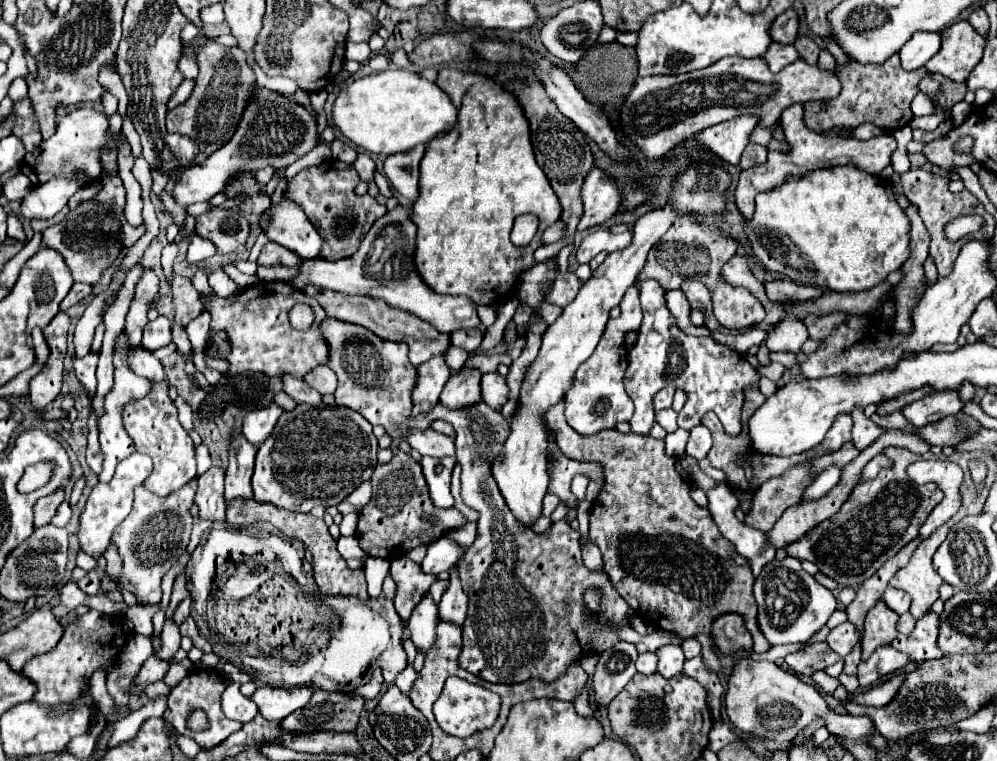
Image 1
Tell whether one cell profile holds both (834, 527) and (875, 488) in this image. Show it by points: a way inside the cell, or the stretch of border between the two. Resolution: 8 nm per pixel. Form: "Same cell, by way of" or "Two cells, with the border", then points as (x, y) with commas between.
Same cell, by way of (856, 509)

